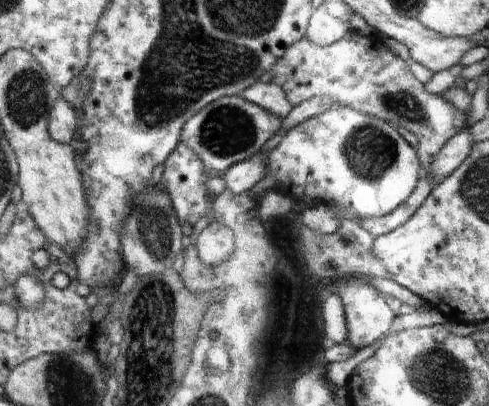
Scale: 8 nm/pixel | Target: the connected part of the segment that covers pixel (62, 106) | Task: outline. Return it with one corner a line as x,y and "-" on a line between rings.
59,95
50,112
48,122
50,137
61,144
72,144
74,142
72,137
79,125
80,122
74,114
74,107

